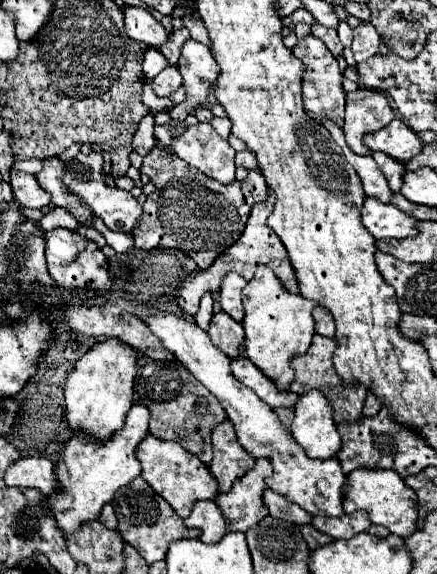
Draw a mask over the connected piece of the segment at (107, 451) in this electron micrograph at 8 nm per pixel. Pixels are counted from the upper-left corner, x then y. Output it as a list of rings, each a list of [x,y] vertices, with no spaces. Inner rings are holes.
[[[134,403],[128,411],[126,425],[116,431],[112,439],[96,441],[86,433],[74,433],[72,439],[64,443],[60,459],[56,463],[62,493],[48,497],[48,505],[54,511],[58,527],[64,535],[72,535],[82,523],[98,519],[98,511],[108,501],[112,501],[114,493],[140,475],[140,463],[134,457],[134,449],[148,435],[148,415],[150,411],[146,411],[142,403]]]

